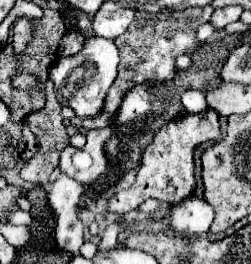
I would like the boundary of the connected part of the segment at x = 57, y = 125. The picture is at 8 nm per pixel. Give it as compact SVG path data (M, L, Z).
M47 80L45 88L47 88L45 90L45 94L47 94L45 106L41 110L37 110L37 112L31 112L25 118L31 132L37 138L39 150L21 168L23 180L33 182L33 184L41 184L41 186L45 186L49 182L51 172L57 168L57 160L59 160L61 150L69 144L69 138L67 138L65 126L63 126L61 104L55 98L53 84Z

